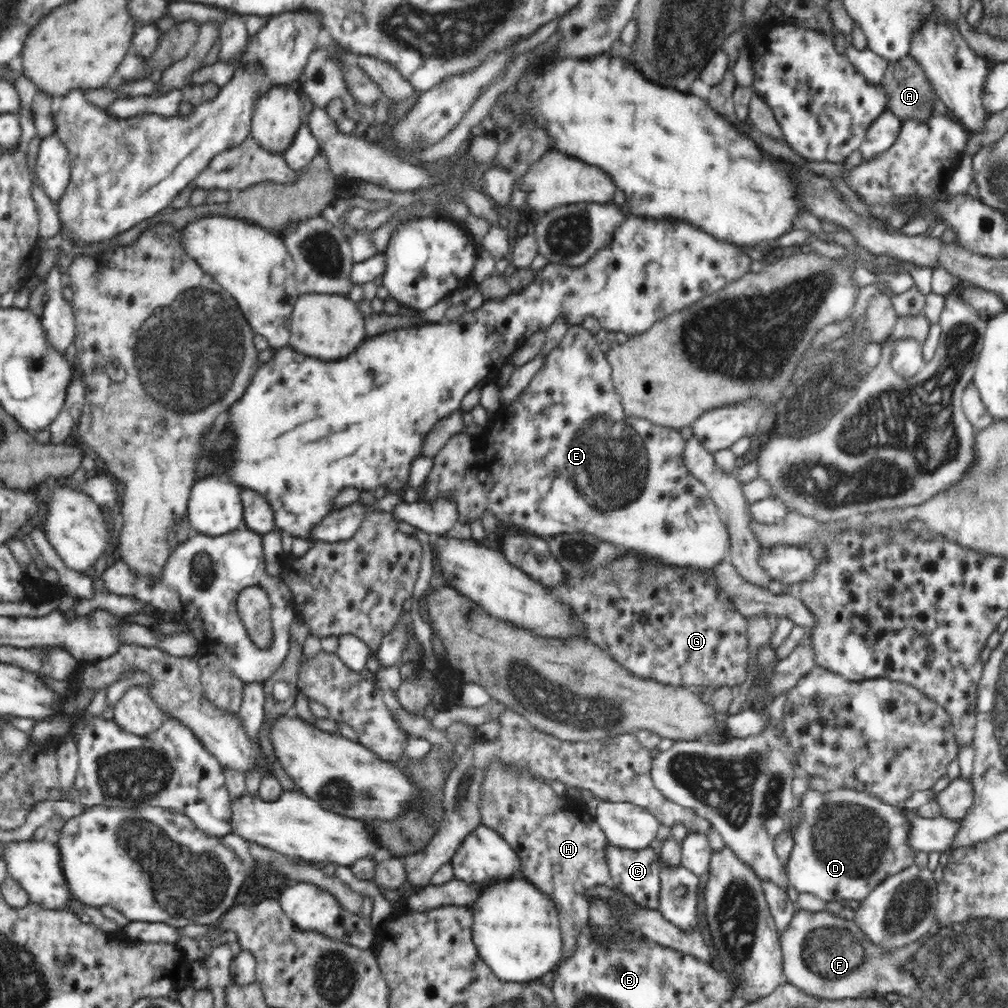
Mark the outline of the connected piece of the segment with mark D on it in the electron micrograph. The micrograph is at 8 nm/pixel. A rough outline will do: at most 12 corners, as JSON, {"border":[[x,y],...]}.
{"border":[[808,789],[789,882],[864,900],[915,864],[918,809]]}

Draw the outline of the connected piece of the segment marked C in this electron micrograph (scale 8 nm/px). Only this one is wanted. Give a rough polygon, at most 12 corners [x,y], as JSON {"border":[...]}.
{"border":[[606,843],[618,890],[659,908],[661,859],[652,847]]}

